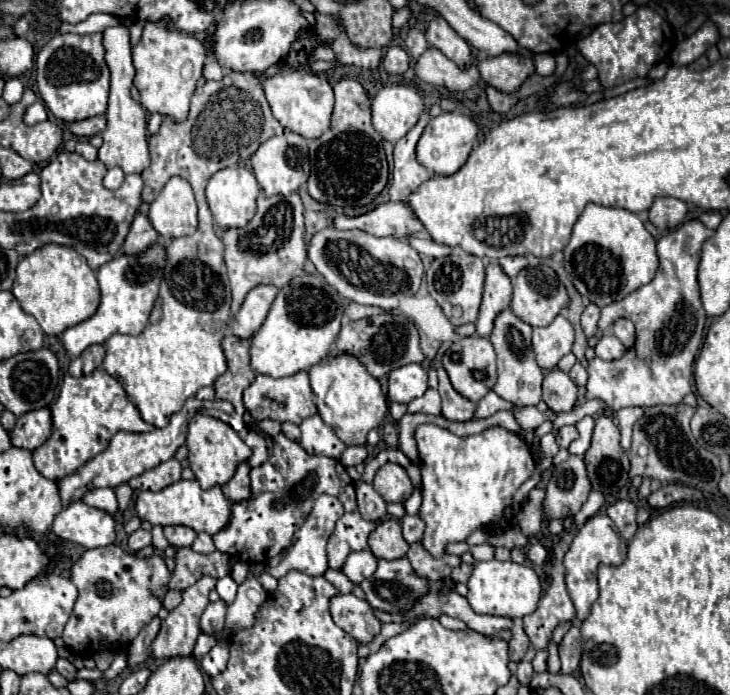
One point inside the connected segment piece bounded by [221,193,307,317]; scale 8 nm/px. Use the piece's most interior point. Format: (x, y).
(270, 250)

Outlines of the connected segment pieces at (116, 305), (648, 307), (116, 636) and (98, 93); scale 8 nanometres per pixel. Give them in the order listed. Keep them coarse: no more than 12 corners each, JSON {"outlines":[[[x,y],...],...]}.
{"outlines":[[[163,245],[97,269],[101,303],[61,333],[79,357],[115,333],[143,333],[165,267]],[[699,221],[657,241],[651,283],[601,309],[635,345],[588,362],[587,397],[609,409],[689,395],[705,311]],[[117,545],[71,567],[63,641],[93,657],[159,613],[169,569]],[[55,35],[37,87],[61,121],[107,111],[103,35]]]}

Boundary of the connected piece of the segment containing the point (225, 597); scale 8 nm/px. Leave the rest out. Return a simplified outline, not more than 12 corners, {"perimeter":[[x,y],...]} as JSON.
{"perimeter":[[231,577],[217,581],[217,593],[225,605],[235,601],[237,583]]}

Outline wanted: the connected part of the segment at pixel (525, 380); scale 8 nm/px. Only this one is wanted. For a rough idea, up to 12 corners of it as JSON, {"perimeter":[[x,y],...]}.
{"perimeter":[[505,309],[495,319],[493,391],[513,405],[541,401],[543,373],[531,325]]}

